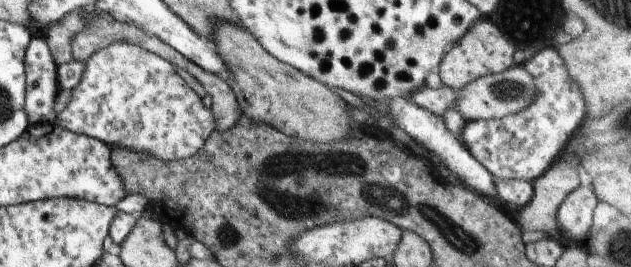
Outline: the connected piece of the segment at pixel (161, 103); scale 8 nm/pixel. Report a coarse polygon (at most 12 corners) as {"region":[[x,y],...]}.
{"region":[[113,42],[83,63],[60,128],[163,161],[211,110],[176,68]]}

